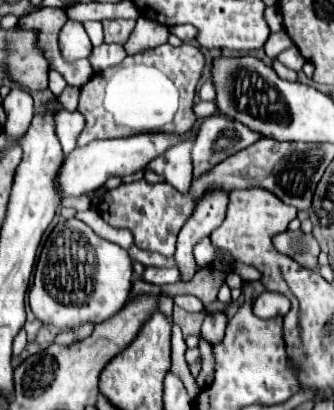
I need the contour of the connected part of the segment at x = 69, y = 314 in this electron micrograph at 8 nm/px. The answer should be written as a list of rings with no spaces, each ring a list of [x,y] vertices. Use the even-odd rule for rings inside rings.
[[[74,217],[68,219],[64,225],[52,229],[50,237],[46,239],[34,269],[34,281],[28,293],[28,303],[32,313],[42,323],[56,325],[58,329],[72,329],[84,321],[102,323],[104,319],[112,317],[116,311],[120,311],[126,305],[130,289],[132,289],[132,259],[128,251],[124,251],[116,243],[98,237],[86,223]]]

